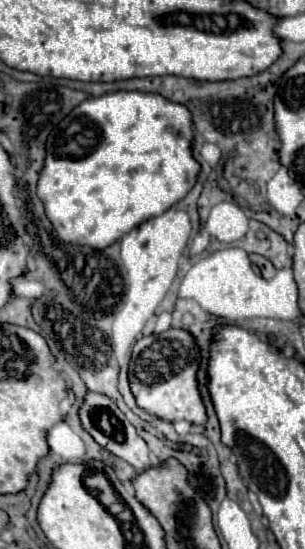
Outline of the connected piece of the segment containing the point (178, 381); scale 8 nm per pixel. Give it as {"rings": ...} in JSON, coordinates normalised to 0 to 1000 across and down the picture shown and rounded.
{"rings":[[[561,597],[548,605],[462,616],[436,630],[423,659],[423,703],[449,740],[554,769],[613,765],[626,772],[672,772],[679,754],[639,692],[646,667],[652,667],[652,638],[620,605]]]}

